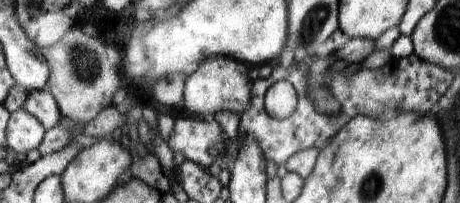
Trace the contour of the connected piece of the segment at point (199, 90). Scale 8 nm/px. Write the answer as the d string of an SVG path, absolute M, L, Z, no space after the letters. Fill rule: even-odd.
M213 57L184 79L184 107L189 111L209 118L222 111L241 115L252 102L252 87L249 73L243 62L231 61L231 58Z

